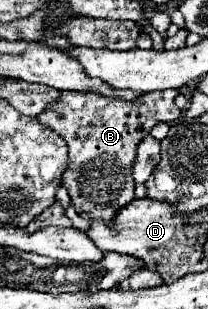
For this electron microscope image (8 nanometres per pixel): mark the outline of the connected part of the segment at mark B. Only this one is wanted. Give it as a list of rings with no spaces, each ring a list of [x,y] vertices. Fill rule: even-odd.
[[[165,89],[145,93],[137,103],[121,103],[121,99],[101,99],[101,95],[73,95],[73,91],[65,91],[61,93],[61,103],[53,103],[45,115],[39,115],[39,121],[59,133],[69,145],[69,167],[63,173],[63,187],[69,191],[71,203],[79,215],[109,225],[117,211],[135,199],[133,159],[137,157],[137,145],[157,123],[173,123],[183,117],[183,111],[173,103],[177,95],[177,89]]]

